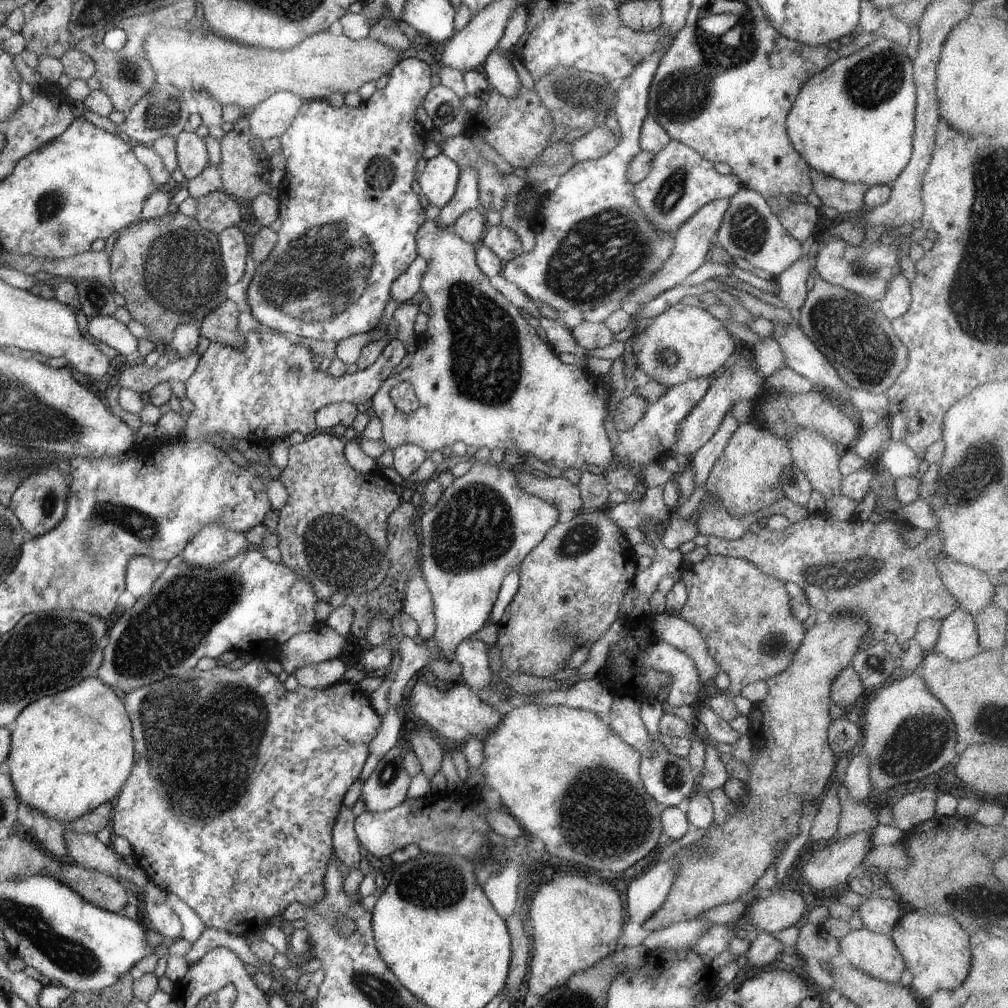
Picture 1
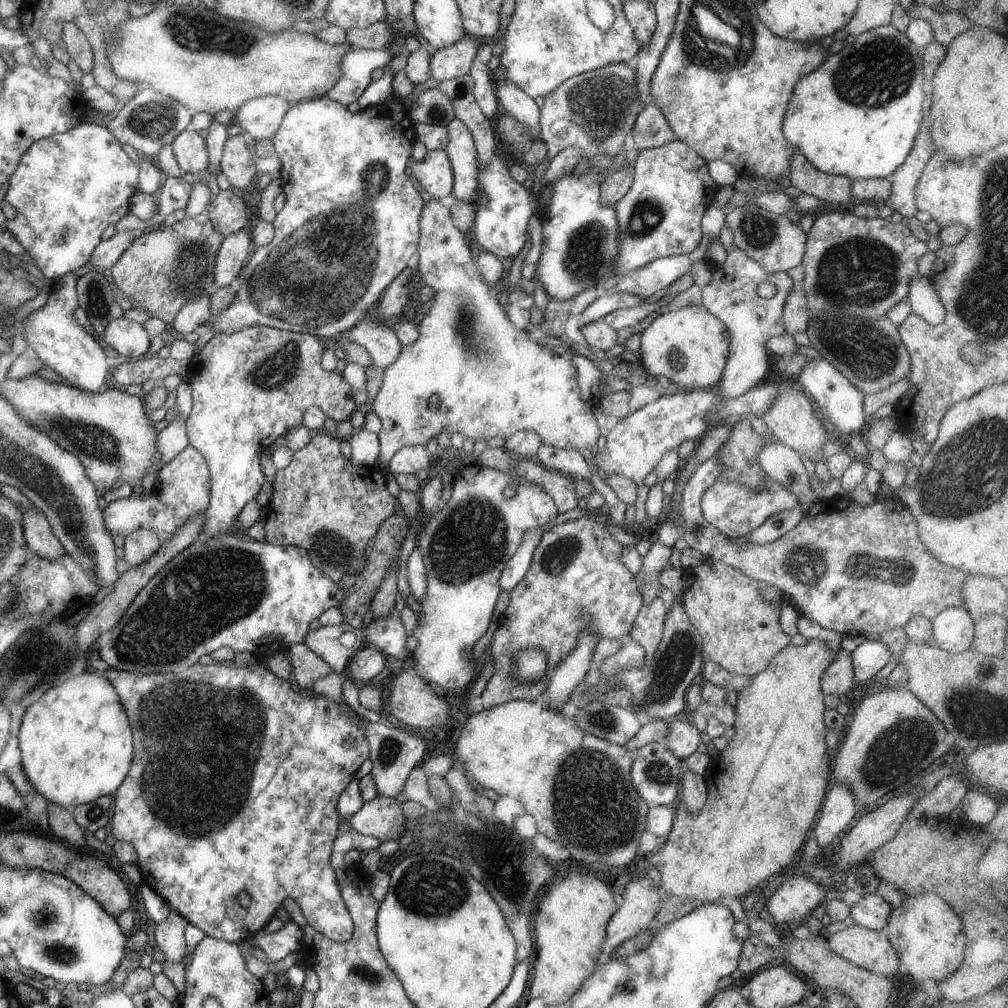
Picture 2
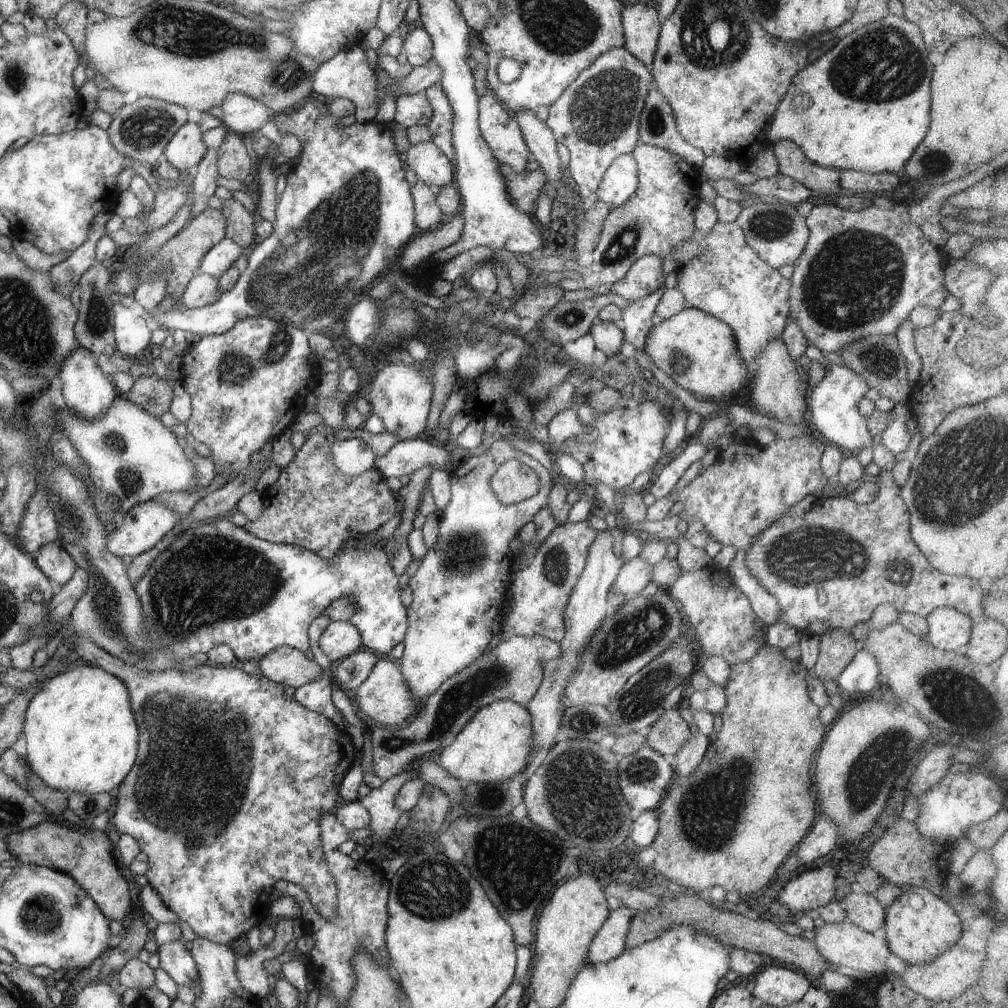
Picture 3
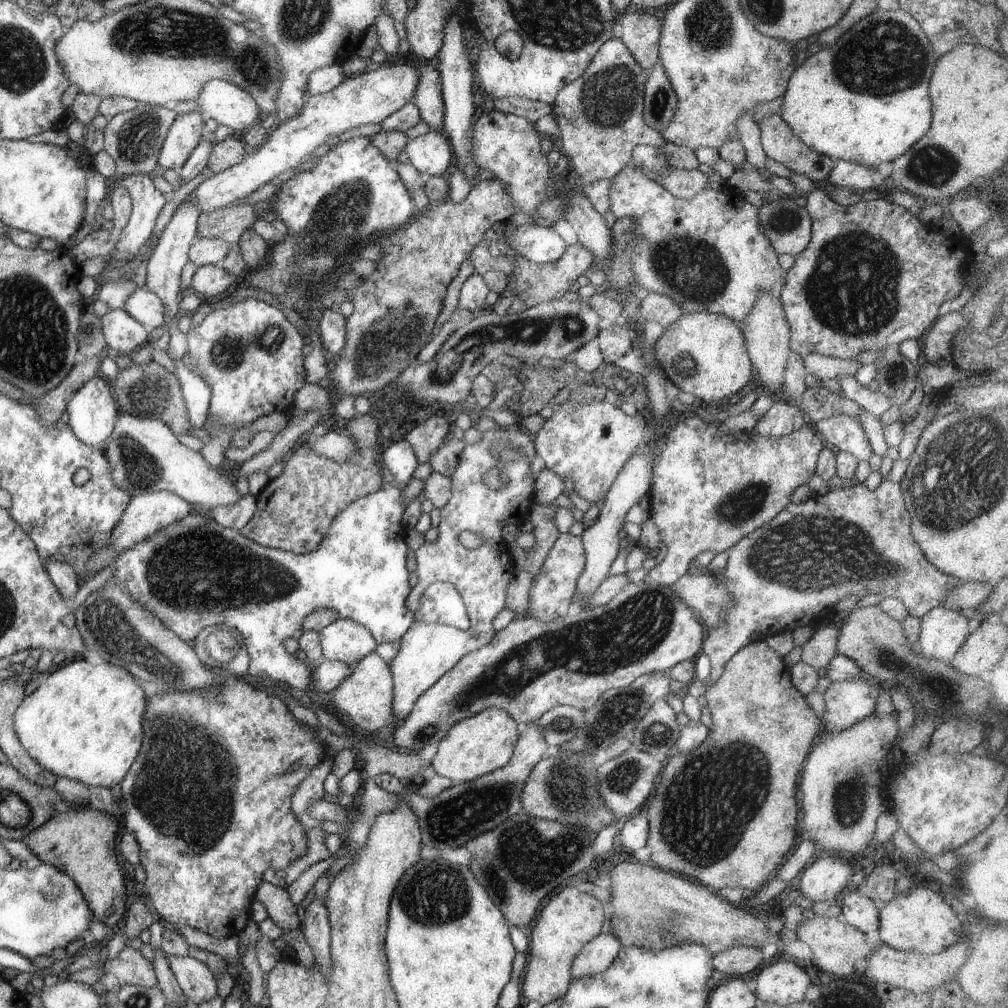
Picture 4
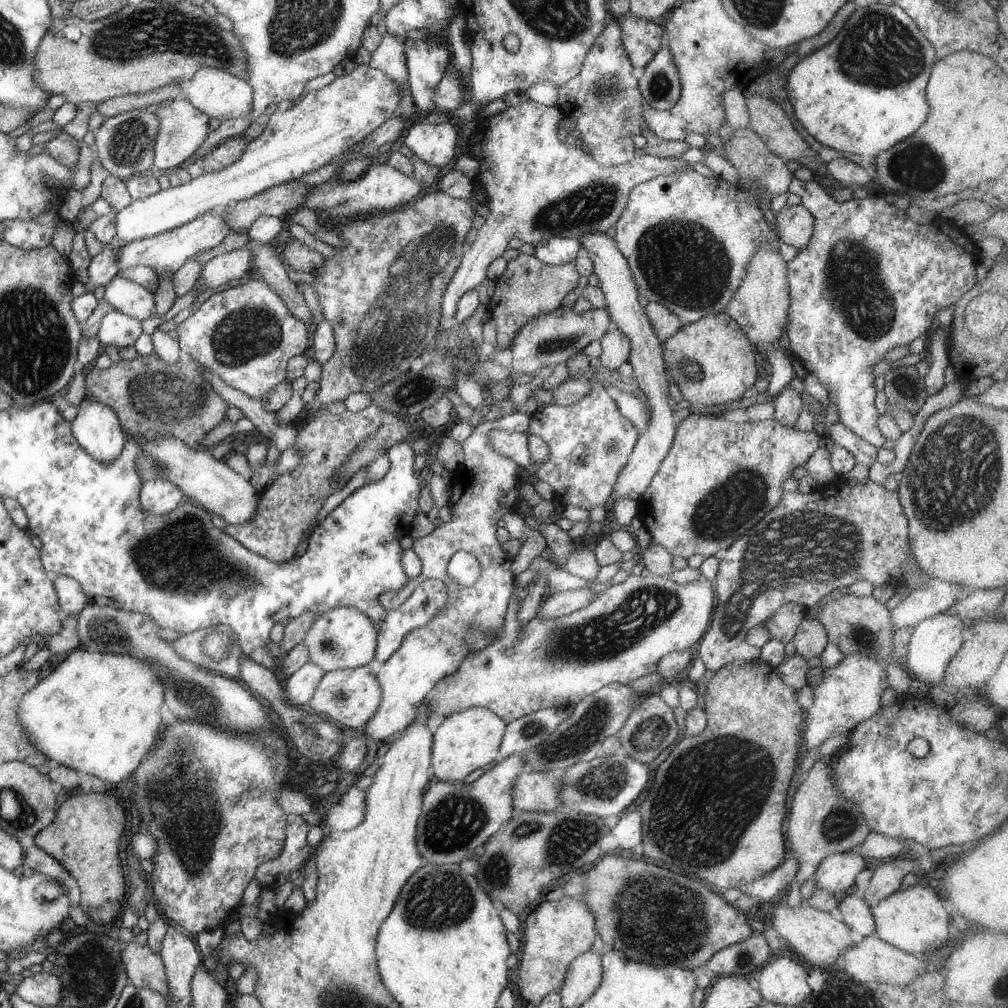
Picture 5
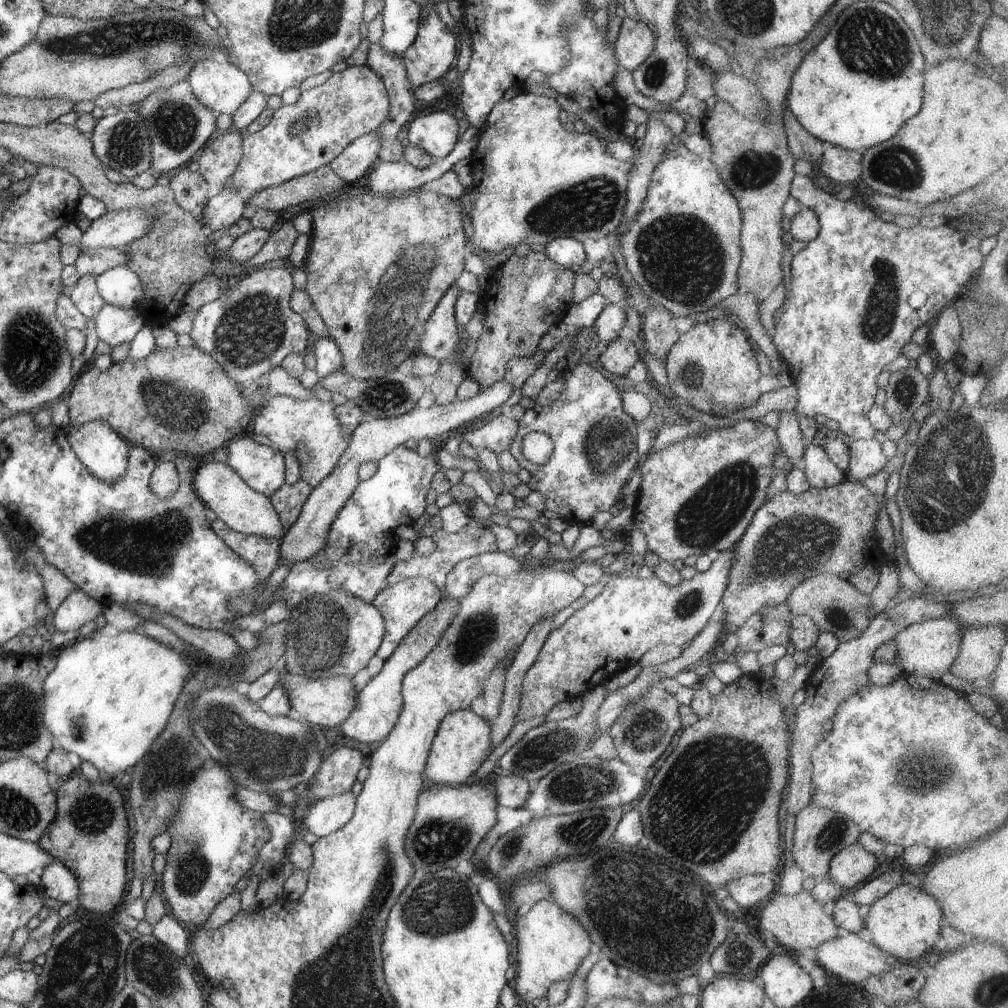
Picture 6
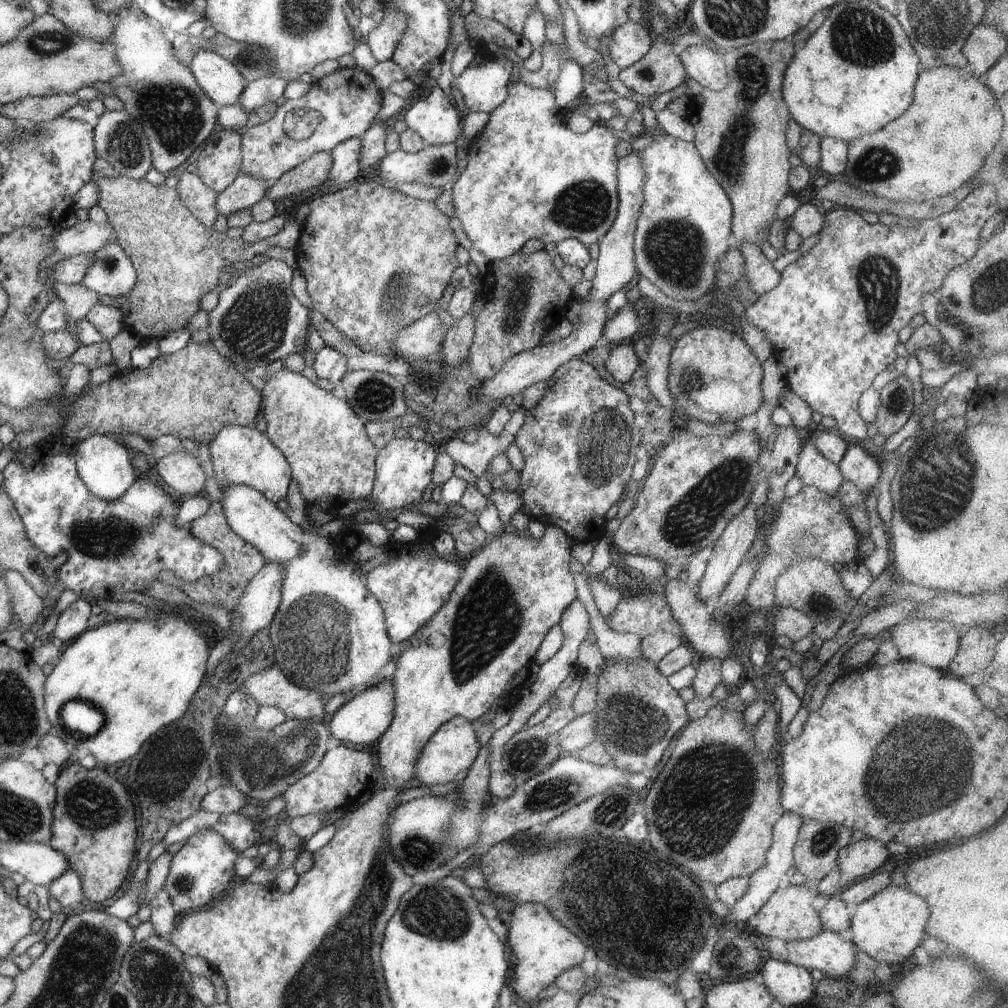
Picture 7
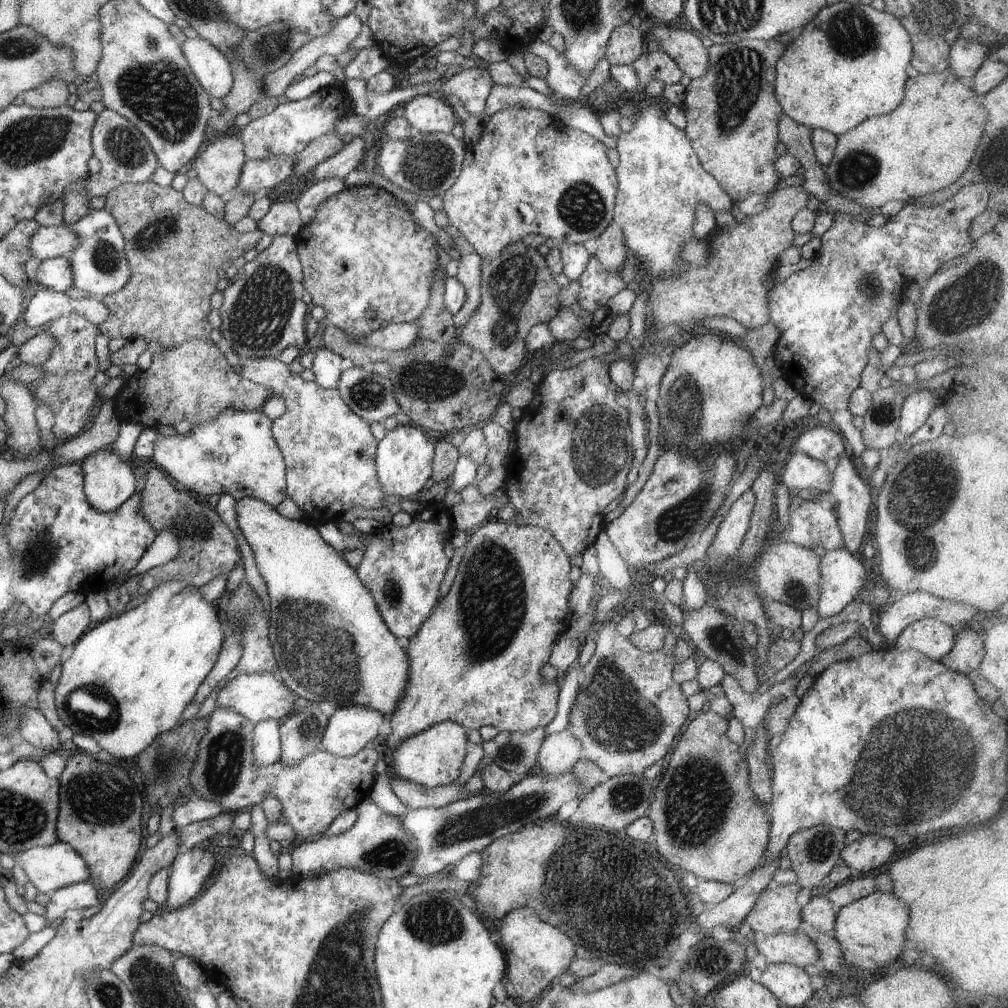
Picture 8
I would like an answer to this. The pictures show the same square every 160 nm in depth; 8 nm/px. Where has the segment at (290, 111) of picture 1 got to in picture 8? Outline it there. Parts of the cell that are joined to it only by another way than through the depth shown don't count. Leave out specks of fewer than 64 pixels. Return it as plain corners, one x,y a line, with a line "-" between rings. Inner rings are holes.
186,39
183,49
192,72
210,96
223,99
235,81
229,58
207,39

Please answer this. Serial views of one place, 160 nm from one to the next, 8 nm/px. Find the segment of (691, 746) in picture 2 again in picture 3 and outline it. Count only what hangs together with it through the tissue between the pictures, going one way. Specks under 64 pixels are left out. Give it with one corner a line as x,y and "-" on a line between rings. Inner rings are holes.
678,708
666,710
645,735
646,745
668,759
672,759
691,736
690,728
680,716

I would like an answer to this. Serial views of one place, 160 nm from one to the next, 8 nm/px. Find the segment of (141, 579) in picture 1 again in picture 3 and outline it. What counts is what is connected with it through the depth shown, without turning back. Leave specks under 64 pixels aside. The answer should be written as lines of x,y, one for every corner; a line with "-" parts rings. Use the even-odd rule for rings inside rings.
150,500
136,504
126,512
122,525
107,536
106,550
118,558
136,558
158,544
172,528
184,523
184,519
185,516
179,515
162,502

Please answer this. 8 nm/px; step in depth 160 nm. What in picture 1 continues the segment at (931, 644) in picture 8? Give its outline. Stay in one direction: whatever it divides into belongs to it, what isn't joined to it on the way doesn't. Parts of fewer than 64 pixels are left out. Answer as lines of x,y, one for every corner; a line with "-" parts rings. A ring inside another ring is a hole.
958,608
943,618
934,650
936,653
953,661
963,661
971,659
983,649
972,614

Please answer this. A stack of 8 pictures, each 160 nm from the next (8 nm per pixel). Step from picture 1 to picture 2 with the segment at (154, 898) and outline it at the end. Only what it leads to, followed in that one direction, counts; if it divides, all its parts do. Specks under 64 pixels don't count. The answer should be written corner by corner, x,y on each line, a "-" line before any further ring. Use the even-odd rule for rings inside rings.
176,911
169,912
159,923
156,923
154,942
156,949
165,954
165,961
180,963
188,954
184,928
189,922

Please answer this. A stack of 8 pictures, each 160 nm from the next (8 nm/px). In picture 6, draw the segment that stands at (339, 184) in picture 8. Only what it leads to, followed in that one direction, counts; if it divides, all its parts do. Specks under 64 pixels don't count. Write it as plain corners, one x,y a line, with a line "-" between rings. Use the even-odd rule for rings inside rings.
372,131
352,141
328,166
348,184
364,180
368,168
378,160
381,134

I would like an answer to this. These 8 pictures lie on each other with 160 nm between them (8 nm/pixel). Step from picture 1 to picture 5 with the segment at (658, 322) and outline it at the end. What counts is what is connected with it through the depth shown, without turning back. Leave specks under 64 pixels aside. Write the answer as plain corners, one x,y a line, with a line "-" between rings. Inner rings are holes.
726,312
702,317
696,322
681,326
663,343
663,361
670,383
676,384
683,394
684,403
694,409
704,406
725,405
754,391
754,383
758,380
756,369
755,346
740,330
738,323

